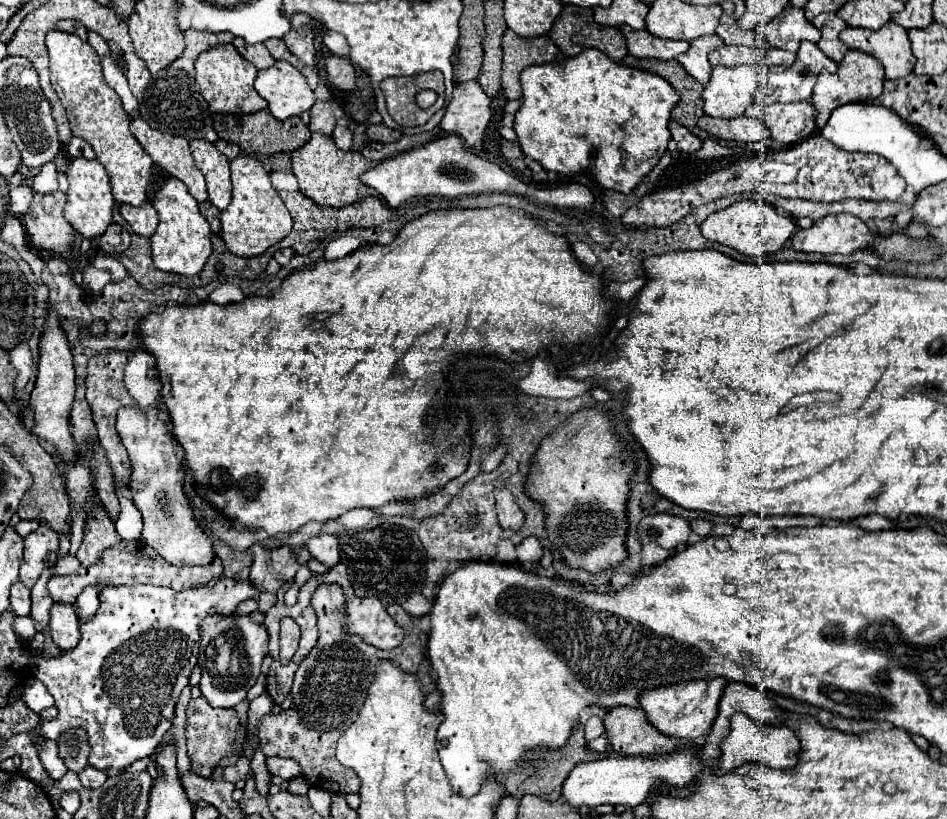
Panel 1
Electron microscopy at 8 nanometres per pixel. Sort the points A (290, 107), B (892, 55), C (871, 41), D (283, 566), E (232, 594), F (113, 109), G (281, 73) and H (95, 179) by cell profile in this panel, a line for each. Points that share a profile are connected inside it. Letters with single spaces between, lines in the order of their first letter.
A G
B C
D
E
F
H

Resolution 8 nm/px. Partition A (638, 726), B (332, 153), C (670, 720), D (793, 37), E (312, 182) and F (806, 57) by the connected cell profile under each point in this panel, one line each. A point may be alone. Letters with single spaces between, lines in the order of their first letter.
A
B E
C
D
F

